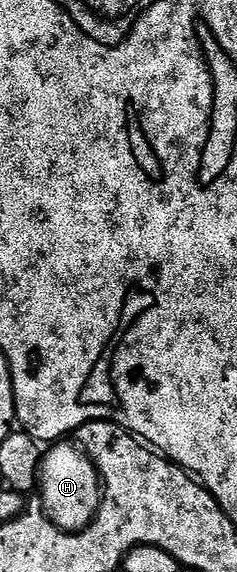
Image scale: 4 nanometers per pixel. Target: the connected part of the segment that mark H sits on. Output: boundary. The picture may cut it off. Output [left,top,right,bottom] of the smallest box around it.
[39,443,101,533]

